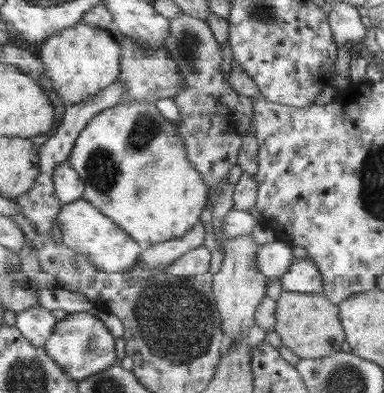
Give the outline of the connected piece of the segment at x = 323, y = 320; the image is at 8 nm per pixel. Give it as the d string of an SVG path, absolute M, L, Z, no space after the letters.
M282 291L276 310L276 332L283 344L301 359L325 358L341 350L346 340L341 323L340 305L329 300L323 293Z

